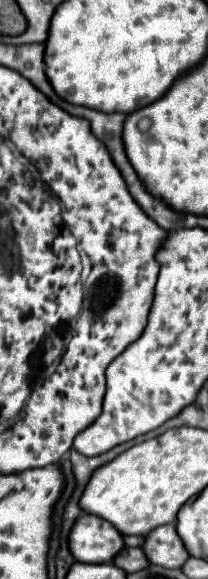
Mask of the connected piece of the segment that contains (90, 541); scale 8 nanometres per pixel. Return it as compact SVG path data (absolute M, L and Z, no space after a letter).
M81 514L69 532L69 550L79 562L111 562L121 548L121 534L99 516Z

